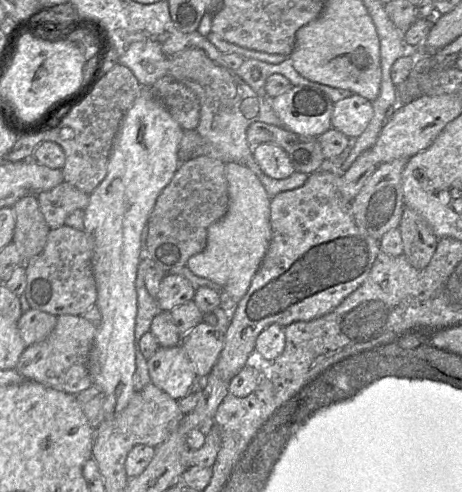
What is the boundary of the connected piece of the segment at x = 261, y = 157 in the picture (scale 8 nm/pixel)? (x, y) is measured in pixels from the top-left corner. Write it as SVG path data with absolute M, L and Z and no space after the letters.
M261 143L252 148L261 171L274 179L285 179L295 171L288 154L278 145Z

